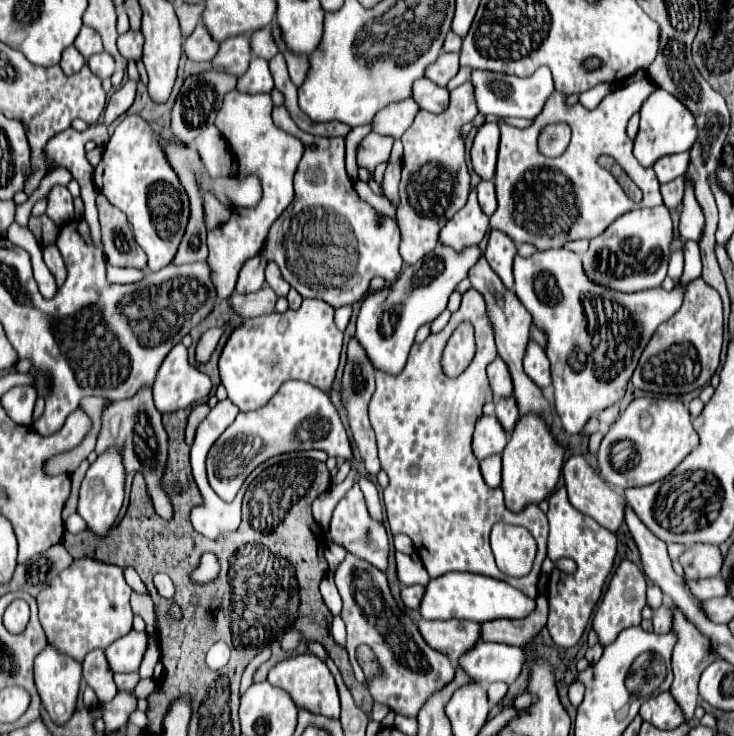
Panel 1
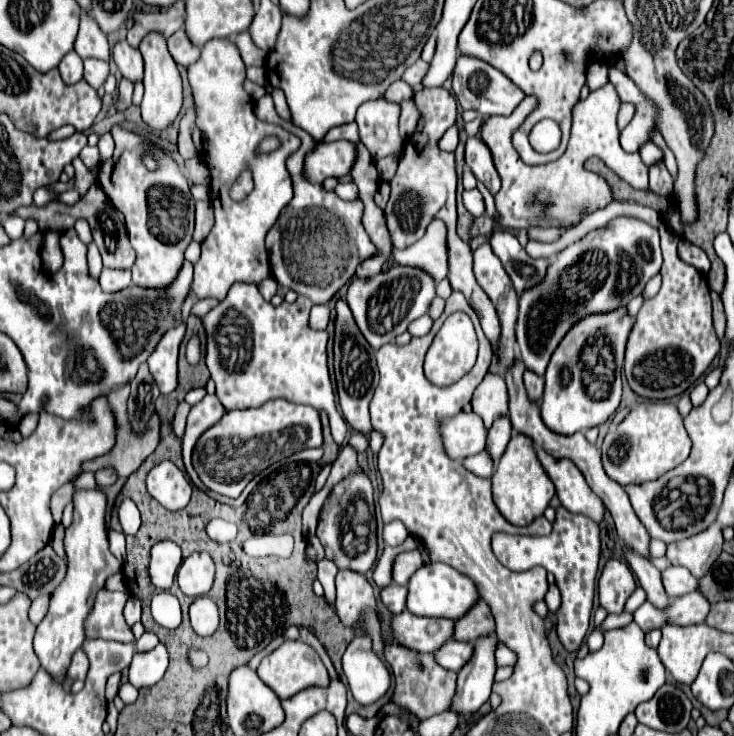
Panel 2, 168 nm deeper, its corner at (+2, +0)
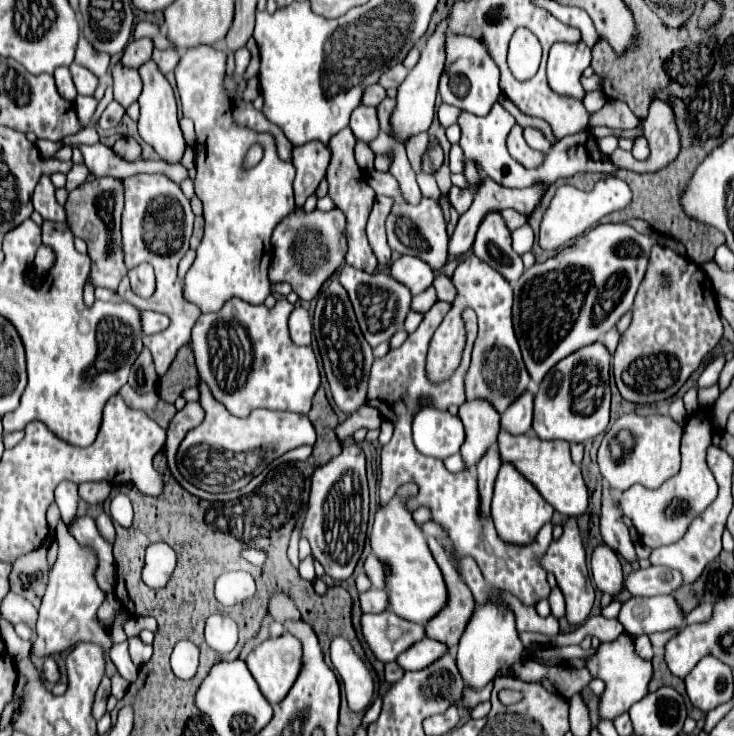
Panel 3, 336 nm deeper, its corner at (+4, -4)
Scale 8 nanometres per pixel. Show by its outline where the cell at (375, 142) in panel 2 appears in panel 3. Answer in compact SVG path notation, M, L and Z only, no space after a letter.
M358 106L350 116L350 128L352 128L356 140L370 144L380 132L376 108L374 106Z

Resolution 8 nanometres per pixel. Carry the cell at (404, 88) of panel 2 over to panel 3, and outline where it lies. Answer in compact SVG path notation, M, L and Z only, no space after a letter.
M374 84L374 86L366 88L366 96L362 98L362 104L366 104L366 106L378 106L384 98L386 98L386 90L380 84Z

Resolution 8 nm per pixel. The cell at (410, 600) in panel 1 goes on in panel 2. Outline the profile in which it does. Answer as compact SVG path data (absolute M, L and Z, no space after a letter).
M390 584L386 588L382 588L380 592L380 600L382 604L392 612L392 614L400 614L406 608L406 586L398 586L398 584Z

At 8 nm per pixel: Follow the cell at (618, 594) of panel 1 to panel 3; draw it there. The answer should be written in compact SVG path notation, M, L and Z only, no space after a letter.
M606 544L598 546L592 552L590 566L592 566L592 580L602 594L610 594L612 598L616 598L620 592L624 592L624 574L620 558L612 548L608 548Z

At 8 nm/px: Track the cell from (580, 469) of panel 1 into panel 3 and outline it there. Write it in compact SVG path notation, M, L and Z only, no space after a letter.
M500 430L498 434L498 448L504 462L512 462L522 476L526 476L538 492L544 496L548 504L554 506L560 514L566 516L582 516L588 510L588 488L584 484L580 466L576 466L570 458L570 444L558 440L558 442L546 442L540 440L534 434L510 434L506 430Z

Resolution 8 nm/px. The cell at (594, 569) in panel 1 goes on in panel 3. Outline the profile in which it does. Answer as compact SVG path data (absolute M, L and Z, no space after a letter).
M568 518L568 522L564 524L564 534L554 540L550 544L550 548L546 550L546 554L540 558L540 566L554 574L556 576L556 582L566 598L566 620L572 628L580 626L590 610L592 610L592 604L594 604L594 588L590 584L590 576L588 576L588 566L586 566L586 550L584 550L584 544L582 544L582 538L580 538L580 528L578 528L578 522L574 518Z

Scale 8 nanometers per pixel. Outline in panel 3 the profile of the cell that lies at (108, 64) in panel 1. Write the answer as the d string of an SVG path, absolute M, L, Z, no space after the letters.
M70 64L70 72L72 72L72 80L76 84L78 94L92 96L98 86L98 78L88 68L82 68L80 64Z

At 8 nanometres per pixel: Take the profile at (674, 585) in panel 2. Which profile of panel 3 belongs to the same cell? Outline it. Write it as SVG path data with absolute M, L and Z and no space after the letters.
M650 566L646 570L638 568L624 580L624 588L632 596L672 594L680 586L682 586L682 572L666 566Z

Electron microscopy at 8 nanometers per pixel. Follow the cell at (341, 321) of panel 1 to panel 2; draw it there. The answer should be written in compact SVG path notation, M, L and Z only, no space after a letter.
M314 304L308 318L308 326L312 330L326 330L328 322L330 322L330 308L324 304Z

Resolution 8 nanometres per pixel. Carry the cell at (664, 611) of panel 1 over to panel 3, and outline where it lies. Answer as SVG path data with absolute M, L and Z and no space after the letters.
M646 634L636 638L636 652L638 652L638 656L642 656L642 658L646 658L646 660L652 658L654 648L652 648L652 642L650 642L650 638L648 638Z

